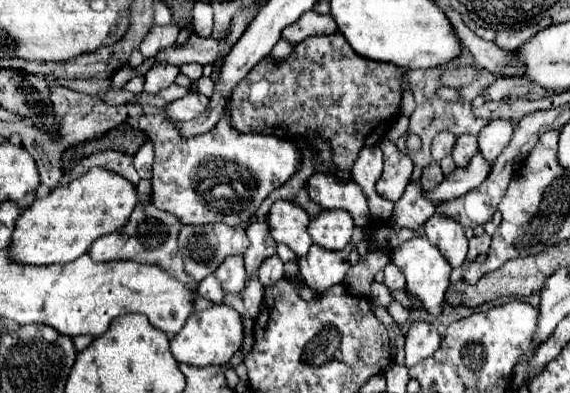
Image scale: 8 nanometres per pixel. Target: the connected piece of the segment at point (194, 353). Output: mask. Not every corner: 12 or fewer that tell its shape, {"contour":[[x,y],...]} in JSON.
{"contour":[[237,310],[193,312],[171,340],[177,362],[225,366],[243,340]]}

